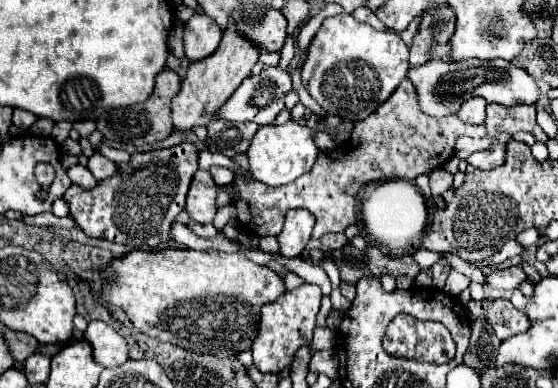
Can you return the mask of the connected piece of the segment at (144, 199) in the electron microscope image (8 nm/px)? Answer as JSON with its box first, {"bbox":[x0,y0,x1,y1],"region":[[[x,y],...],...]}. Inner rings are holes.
{"bbox":[64,141,198,247],"region":[[[190,141],[168,149],[154,149],[130,155],[130,163],[118,163],[118,179],[98,181],[94,189],[72,185],[64,193],[70,215],[88,237],[108,239],[134,247],[158,247],[170,239],[170,227],[184,209],[192,175],[198,169],[198,147]],[[118,219],[118,231],[116,231]]]}

